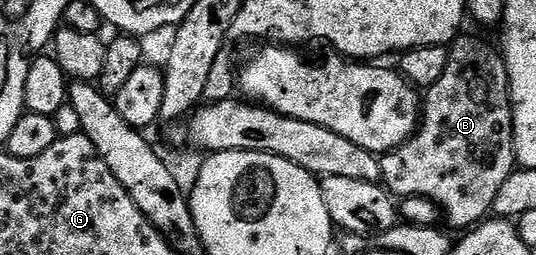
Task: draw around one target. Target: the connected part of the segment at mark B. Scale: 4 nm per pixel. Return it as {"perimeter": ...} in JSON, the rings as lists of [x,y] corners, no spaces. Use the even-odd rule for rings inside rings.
{"perimeter":[[[463,33],[458,36],[450,44],[449,58],[445,65],[445,73],[441,73],[437,85],[426,88],[425,98],[421,103],[421,122],[418,131],[412,135],[411,140],[402,143],[396,151],[386,152],[380,158],[381,180],[382,186],[391,192],[392,196],[398,197],[400,200],[409,197],[425,197],[429,201],[433,201],[438,205],[442,218],[447,219],[447,223],[451,227],[456,227],[459,233],[466,232],[468,229],[474,228],[476,225],[484,222],[492,214],[494,201],[501,191],[502,185],[508,181],[511,174],[517,170],[517,160],[515,157],[515,107],[511,104],[511,86],[509,85],[509,69],[503,60],[503,52],[498,46],[490,47],[483,39],[478,39],[475,35],[467,35]]]}

